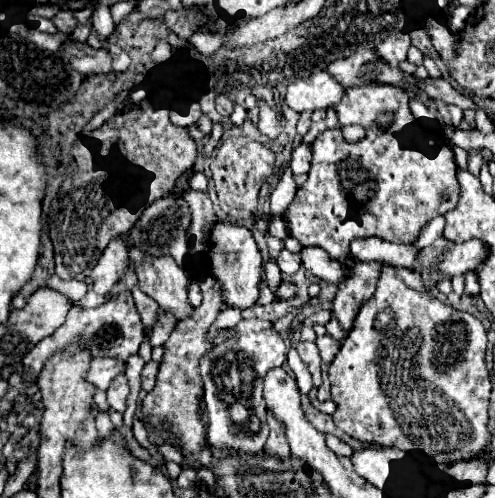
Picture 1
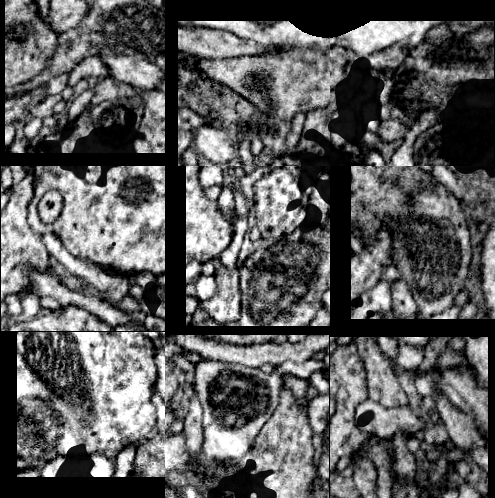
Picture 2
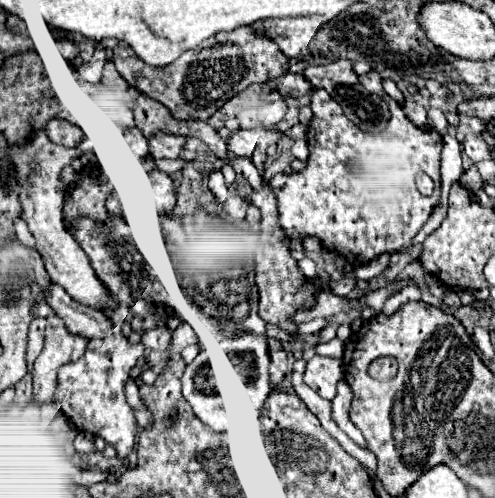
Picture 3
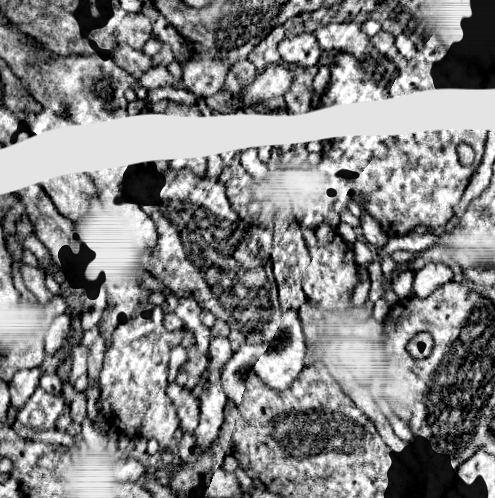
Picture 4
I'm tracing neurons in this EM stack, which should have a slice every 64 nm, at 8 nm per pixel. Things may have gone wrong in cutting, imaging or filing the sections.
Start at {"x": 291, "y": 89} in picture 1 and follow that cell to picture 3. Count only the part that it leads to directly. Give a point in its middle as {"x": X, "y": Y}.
{"x": 246, "y": 143}

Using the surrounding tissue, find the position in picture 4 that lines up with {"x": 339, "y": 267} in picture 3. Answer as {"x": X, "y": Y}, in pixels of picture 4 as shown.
{"x": 373, "y": 234}

